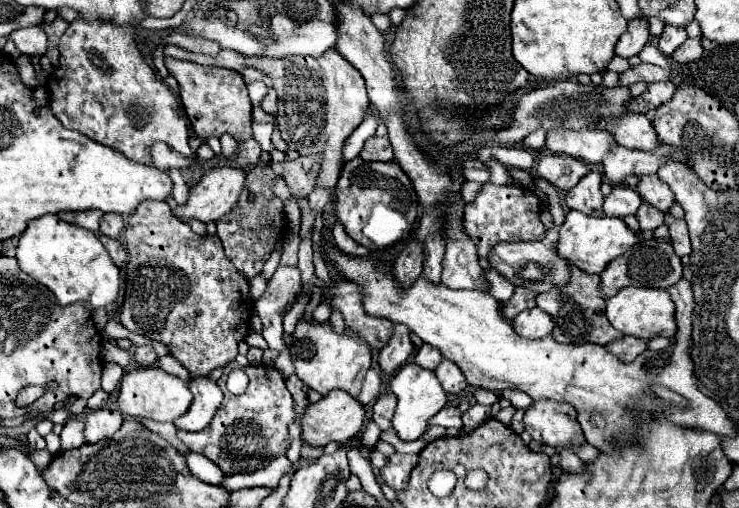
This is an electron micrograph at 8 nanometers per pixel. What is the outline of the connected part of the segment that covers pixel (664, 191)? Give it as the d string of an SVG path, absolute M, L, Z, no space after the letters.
M643 175L639 185L637 185L639 195L651 203L653 207L661 209L661 211L669 211L669 207L675 203L675 195L673 191L657 177L657 175Z

